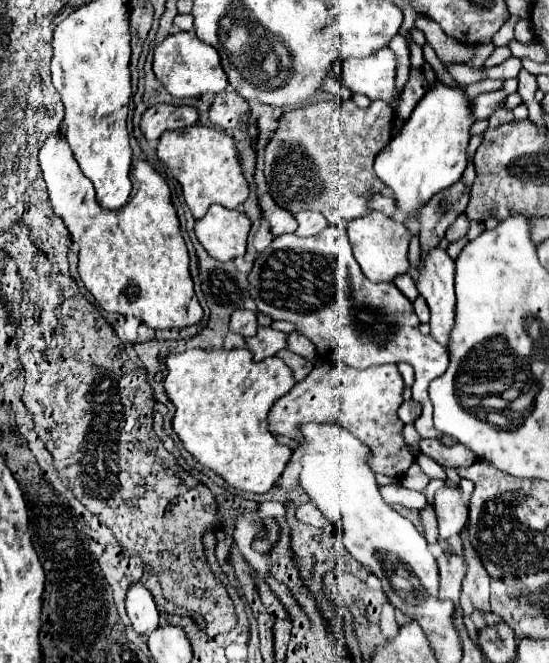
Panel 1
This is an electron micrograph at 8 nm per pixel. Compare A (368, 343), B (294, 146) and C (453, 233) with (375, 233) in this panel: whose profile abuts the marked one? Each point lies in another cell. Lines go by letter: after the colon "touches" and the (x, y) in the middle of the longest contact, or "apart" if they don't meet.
A: touches (358, 262)
B: touches (356, 218)
C: apart

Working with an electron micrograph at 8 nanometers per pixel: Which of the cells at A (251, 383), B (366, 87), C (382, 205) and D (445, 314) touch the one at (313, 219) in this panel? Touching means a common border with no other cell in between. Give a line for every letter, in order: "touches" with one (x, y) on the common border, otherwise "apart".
A: apart
B: apart
C: apart
D: apart

